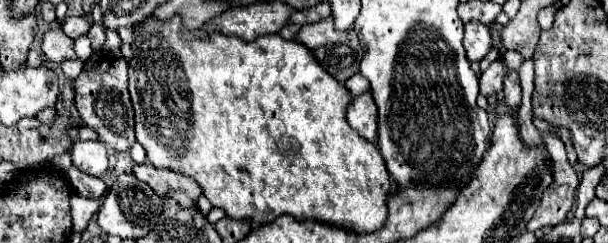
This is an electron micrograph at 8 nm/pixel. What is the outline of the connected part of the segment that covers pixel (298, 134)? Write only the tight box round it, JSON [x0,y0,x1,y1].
[128,16,390,226]

